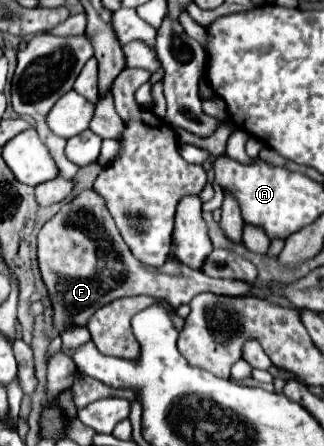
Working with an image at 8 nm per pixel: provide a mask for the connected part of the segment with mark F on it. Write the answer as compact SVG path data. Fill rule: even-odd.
M94 188L82 190L70 202L62 204L60 212L54 214L38 232L38 266L48 290L52 304L52 320L58 330L70 326L86 326L90 316L104 304L124 298L146 294L152 298L166 298L172 308L190 304L190 300L200 292L216 292L228 296L246 296L254 282L236 280L216 280L190 266L166 262L160 268L144 266L138 262L126 242L120 238L104 200Z

